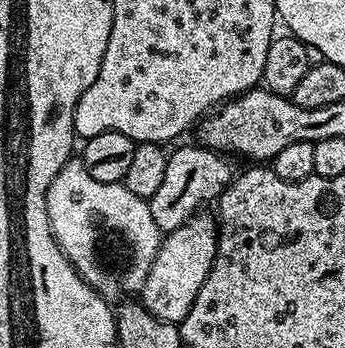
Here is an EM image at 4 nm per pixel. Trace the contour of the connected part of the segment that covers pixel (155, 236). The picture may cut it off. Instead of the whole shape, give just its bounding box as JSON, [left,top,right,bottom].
[45,159,163,303]

